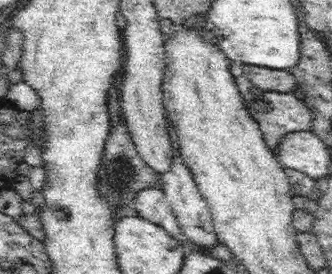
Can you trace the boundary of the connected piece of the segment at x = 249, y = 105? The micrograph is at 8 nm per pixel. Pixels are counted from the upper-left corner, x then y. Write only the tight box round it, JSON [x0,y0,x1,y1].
[233,74,314,159]

